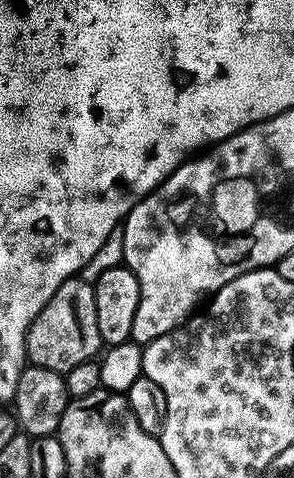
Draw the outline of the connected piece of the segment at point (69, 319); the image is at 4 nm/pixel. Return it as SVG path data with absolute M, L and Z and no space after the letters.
M81 276L65 280L65 284L61 284L61 288L53 292L49 304L41 308L41 312L27 329L26 361L30 365L49 368L65 376L69 368L77 368L77 364L92 361L100 353L99 349L101 350L101 343L97 332L95 287Z

